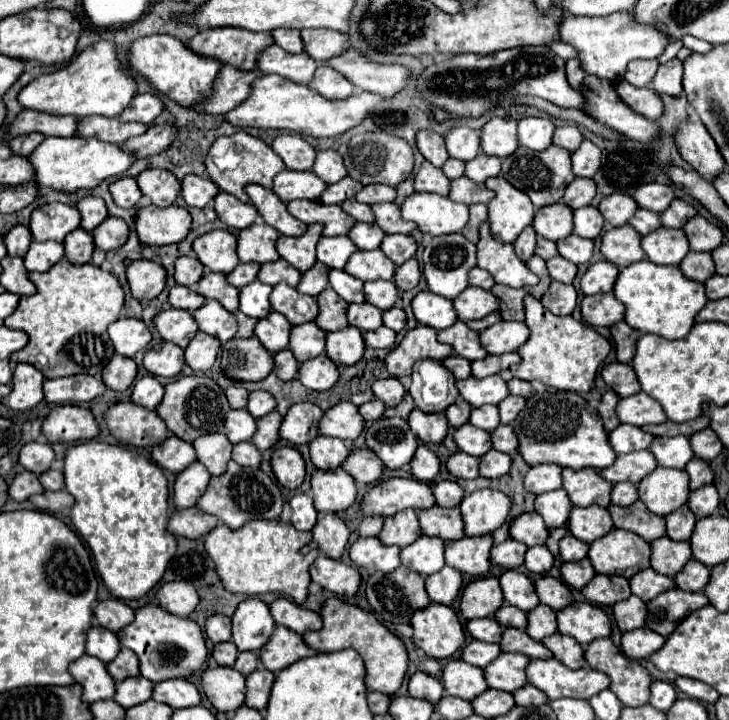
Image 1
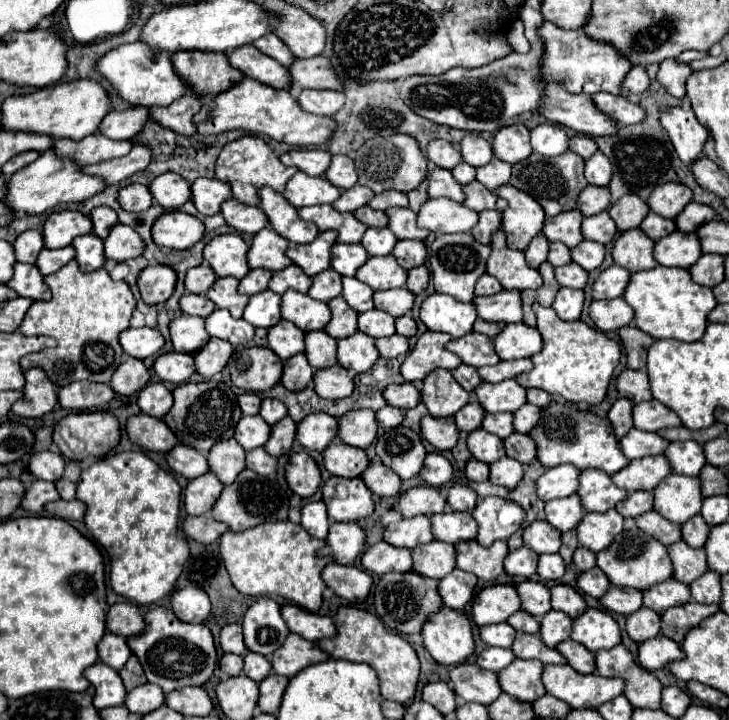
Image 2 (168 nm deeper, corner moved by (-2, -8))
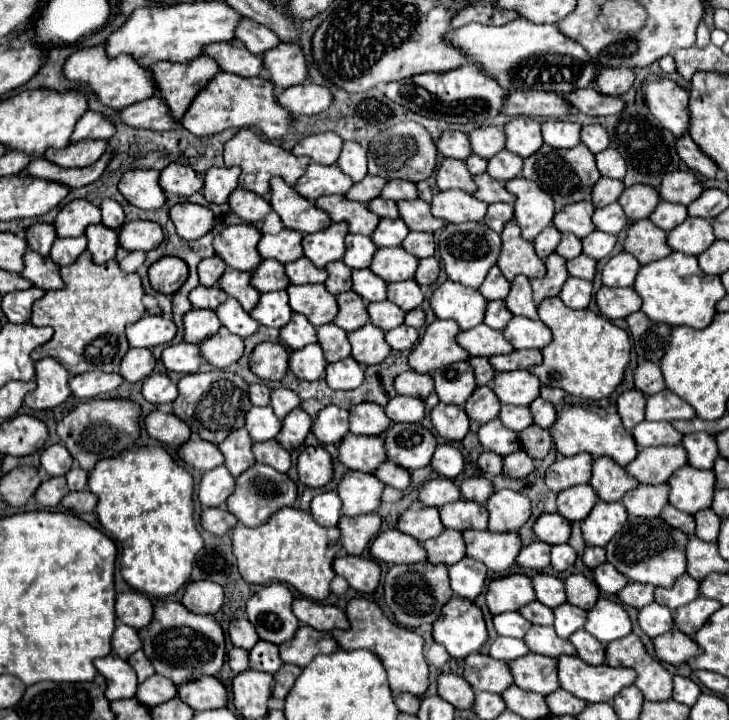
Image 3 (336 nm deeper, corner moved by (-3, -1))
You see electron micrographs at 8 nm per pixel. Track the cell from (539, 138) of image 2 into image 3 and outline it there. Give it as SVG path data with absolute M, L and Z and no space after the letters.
M546 121L542 123L544 143L558 149L570 149L580 143L580 125L572 121Z

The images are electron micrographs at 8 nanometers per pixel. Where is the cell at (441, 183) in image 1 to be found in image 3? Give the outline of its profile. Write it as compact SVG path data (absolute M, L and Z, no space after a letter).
M444 159L442 165L438 167L436 181L442 191L446 189L462 189L466 193L476 191L476 183L472 181L472 175L468 173L464 161L458 159Z

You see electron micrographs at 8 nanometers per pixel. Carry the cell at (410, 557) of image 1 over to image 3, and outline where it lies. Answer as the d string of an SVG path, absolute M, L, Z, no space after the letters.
M446 529L442 535L428 539L422 543L426 549L426 561L434 565L454 565L464 557L464 541L462 533Z

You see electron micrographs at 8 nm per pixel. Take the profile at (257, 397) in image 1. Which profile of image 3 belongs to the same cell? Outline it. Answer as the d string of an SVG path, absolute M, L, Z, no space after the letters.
M274 389L270 395L270 407L274 409L274 413L278 415L278 419L284 419L294 407L300 405L298 395L294 395L294 391L290 389Z

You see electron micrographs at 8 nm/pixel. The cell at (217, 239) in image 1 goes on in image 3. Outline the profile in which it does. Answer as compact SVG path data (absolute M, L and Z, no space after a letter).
M230 225L214 237L216 255L238 271L254 271L262 257L256 251L256 243L262 233L252 225Z

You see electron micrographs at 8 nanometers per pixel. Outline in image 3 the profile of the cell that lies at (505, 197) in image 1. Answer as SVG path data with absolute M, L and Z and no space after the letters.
M516 177L506 183L506 189L516 195L514 221L518 223L522 237L532 241L544 227L552 223L554 201L534 181Z

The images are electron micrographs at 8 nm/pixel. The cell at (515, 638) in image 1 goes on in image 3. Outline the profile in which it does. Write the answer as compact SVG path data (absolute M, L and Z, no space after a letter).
M532 625L530 631L524 637L524 643L528 645L530 651L548 655L548 657L560 657L560 655L576 655L576 649L572 647L570 641L560 639L554 633L554 627L542 627L542 625Z

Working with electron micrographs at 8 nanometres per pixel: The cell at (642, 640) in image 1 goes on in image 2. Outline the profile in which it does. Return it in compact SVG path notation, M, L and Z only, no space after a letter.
M659 634L657 638L639 644L639 656L637 658L639 658L639 664L643 668L653 672L653 670L665 668L669 662L685 658L685 652L681 650L681 646L677 642Z

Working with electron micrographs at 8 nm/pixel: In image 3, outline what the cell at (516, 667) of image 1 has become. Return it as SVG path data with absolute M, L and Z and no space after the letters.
M528 653L510 661L508 665L514 677L514 685L524 691L548 695L560 687L556 677L556 659L552 657Z

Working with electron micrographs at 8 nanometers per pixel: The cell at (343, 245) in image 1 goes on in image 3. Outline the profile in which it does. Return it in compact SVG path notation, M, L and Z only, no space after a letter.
M346 235L346 255L344 255L344 263L352 269L364 269L370 265L372 255L378 247L372 243L370 237L366 235Z

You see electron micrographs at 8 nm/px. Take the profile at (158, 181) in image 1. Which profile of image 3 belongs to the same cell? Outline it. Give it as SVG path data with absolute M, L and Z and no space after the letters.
M170 163L160 173L160 187L164 189L164 193L190 197L192 193L198 193L202 189L202 185L204 183L202 183L202 179L198 179L194 169L180 165L180 163Z

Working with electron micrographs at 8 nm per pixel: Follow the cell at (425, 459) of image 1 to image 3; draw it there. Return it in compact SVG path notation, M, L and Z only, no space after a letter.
M438 445L432 455L432 469L448 479L454 479L464 469L464 457L454 445Z

